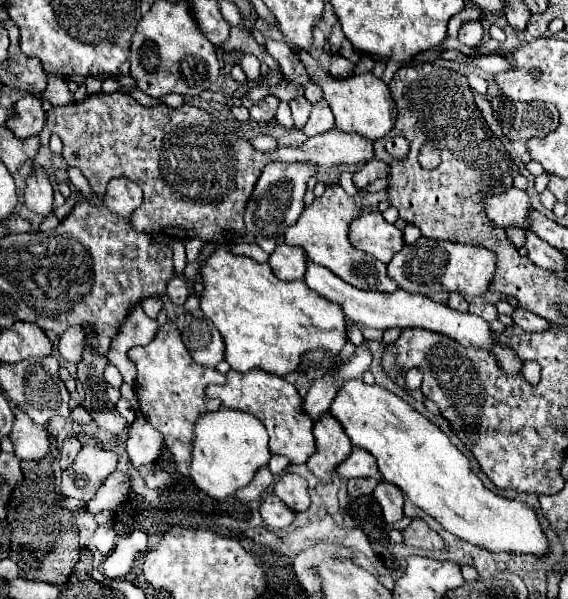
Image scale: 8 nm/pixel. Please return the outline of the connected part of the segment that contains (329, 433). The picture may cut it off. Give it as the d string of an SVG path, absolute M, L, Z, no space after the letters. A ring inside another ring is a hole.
M326 410L318 422L314 422L314 438L318 452L308 460L308 468L324 482L332 478L332 472L336 466L348 458L352 444L346 432L342 432L342 426L334 416L330 416L330 410Z

